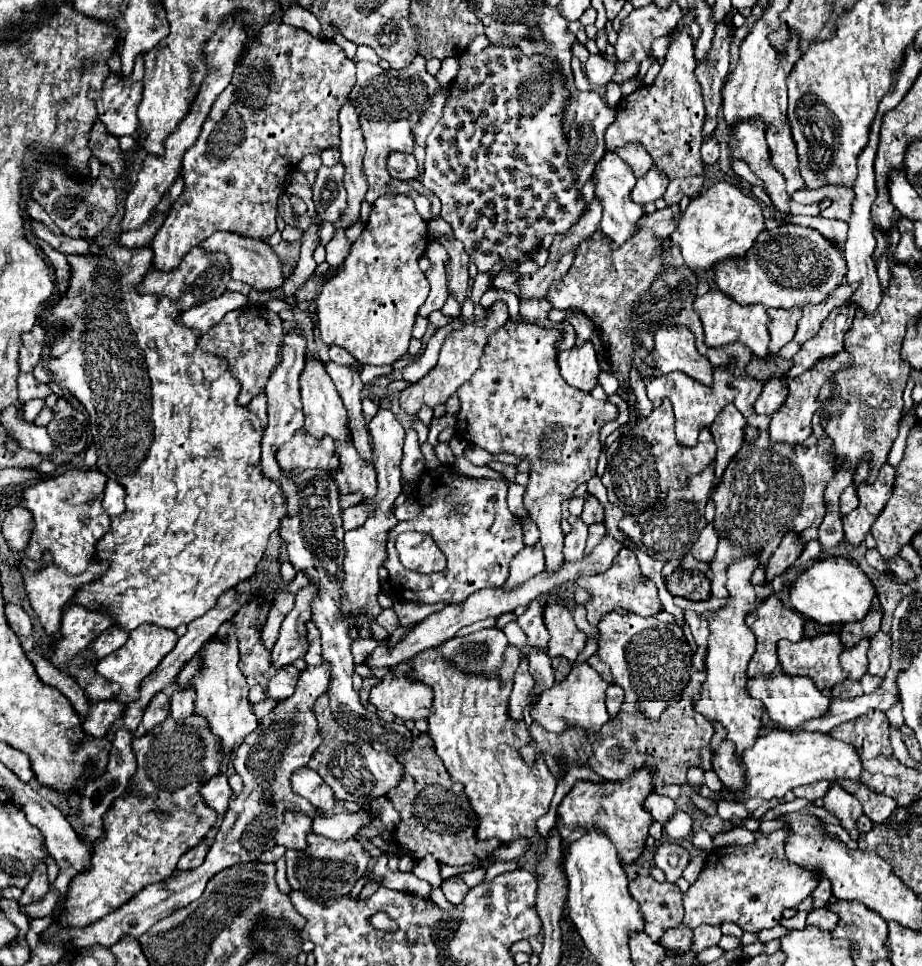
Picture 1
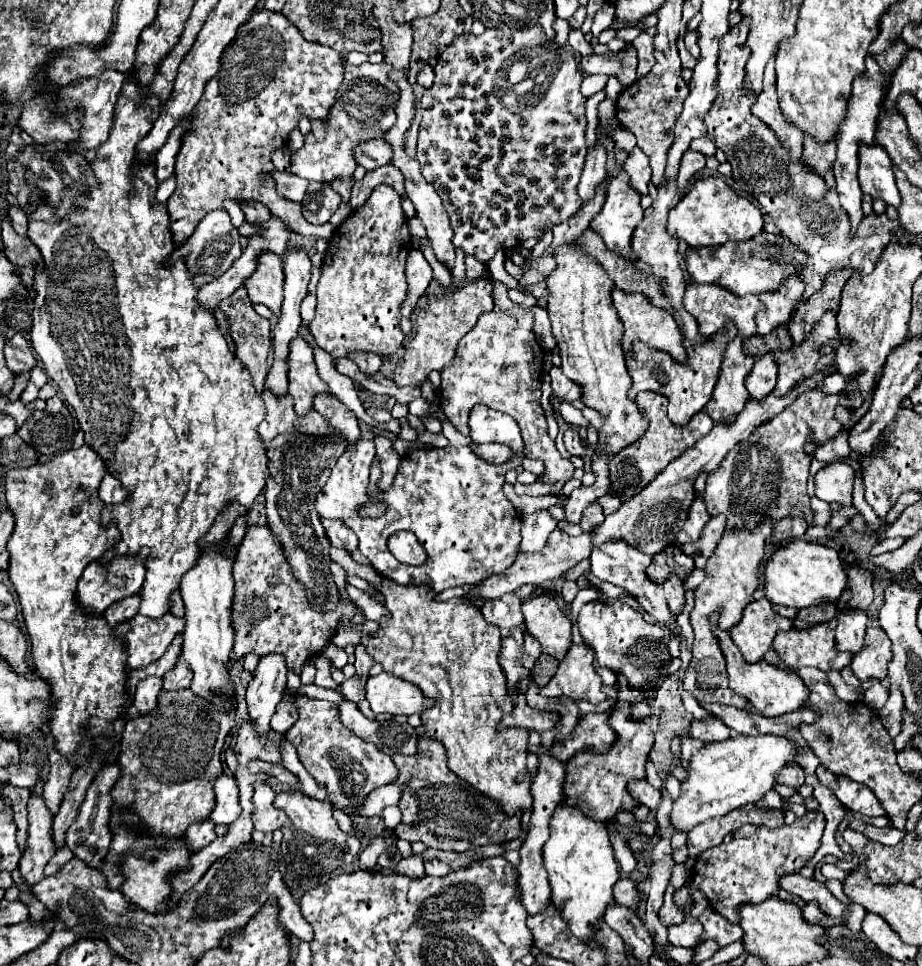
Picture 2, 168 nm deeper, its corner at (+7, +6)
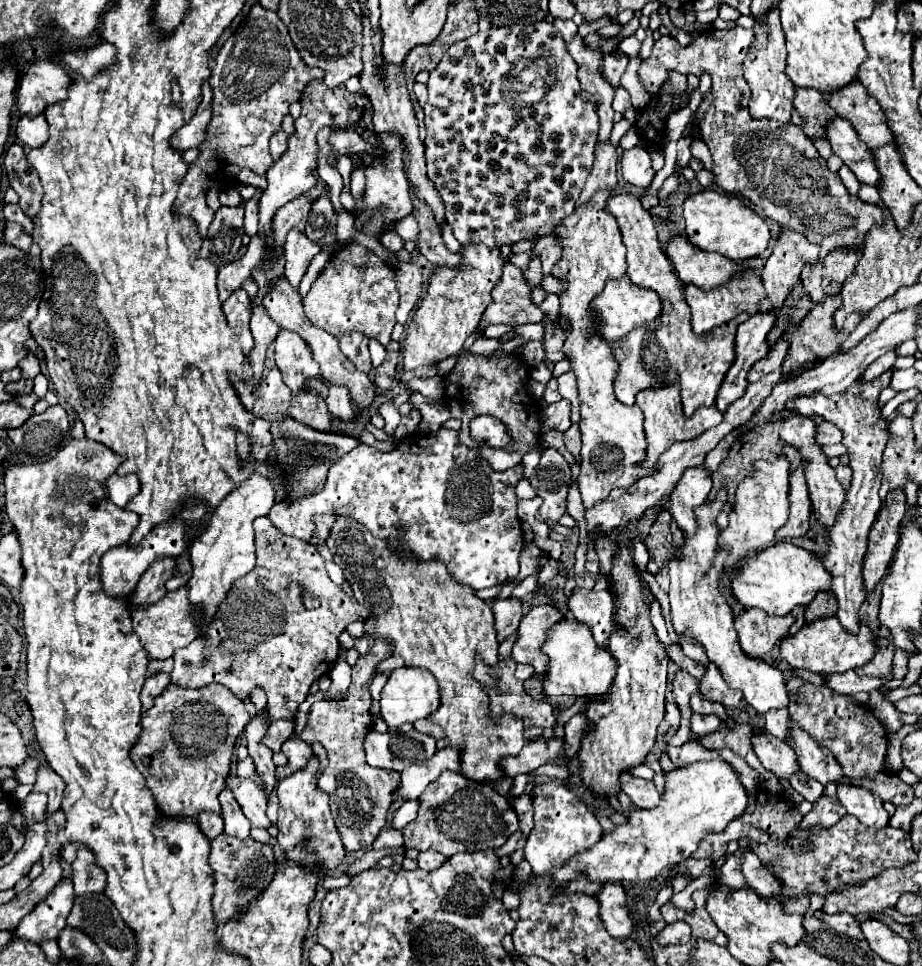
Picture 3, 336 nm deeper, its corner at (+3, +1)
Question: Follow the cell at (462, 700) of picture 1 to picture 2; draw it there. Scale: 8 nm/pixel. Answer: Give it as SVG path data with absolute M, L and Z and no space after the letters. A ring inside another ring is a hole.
M382 577L382 585L376 589L384 597L384 607L390 611L386 619L380 619L380 629L376 633L368 633L362 643L366 645L368 655L378 661L386 673L402 677L414 685L418 685L426 697L436 697L434 707L424 711L422 725L428 729L430 737L440 741L448 751L448 767L472 787L482 791L486 797L496 801L506 815L514 815L516 811L524 811L524 807L532 805L530 795L530 777L526 771L526 747L528 747L528 731L520 727L498 729L500 719L512 711L512 697L506 689L506 677L498 663L500 651L500 629L484 621L480 609L468 599L450 599L436 601L436 593L428 589L428 585L396 585ZM524 773L526 779L516 783L516 775Z

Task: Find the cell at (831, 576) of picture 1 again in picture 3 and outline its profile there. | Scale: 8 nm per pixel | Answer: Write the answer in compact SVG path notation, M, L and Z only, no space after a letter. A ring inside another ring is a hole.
M776 542L756 556L744 560L744 566L732 580L734 596L746 608L762 608L768 614L786 616L794 606L808 606L818 592L828 592L832 586L832 574L822 560L792 542Z

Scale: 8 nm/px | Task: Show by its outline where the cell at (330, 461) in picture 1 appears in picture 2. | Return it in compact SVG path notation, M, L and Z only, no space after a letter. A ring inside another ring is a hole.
M268 389L262 391L262 399L266 403L266 416L258 427L258 433L264 441L270 441L272 437L280 433L310 433L310 435L326 435L335 431L324 417L316 411L306 413L304 417L296 415L293 400L290 395L284 397L272 397Z

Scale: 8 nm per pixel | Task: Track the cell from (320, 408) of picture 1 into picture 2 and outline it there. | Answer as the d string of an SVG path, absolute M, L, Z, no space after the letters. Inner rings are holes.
M300 337L292 341L292 349L288 353L288 393L294 397L294 409L298 415L312 409L314 395L328 393L328 385L318 375L314 353Z

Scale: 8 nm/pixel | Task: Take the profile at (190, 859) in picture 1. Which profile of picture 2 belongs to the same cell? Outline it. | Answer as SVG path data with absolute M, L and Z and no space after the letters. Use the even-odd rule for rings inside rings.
M204 819L204 823L192 823L186 831L186 841L192 849L204 849L206 845L210 845L214 839L216 839L216 833L214 833L214 823L212 819Z

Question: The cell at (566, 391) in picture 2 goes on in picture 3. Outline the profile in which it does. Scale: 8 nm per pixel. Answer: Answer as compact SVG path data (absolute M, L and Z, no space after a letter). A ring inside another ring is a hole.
M560 400L556 404L550 404L542 410L542 426L540 432L548 428L558 428L566 432L570 428L570 400Z

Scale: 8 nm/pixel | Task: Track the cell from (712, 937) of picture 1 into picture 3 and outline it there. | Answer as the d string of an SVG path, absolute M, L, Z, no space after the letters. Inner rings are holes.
M676 922L668 924L660 934L658 942L660 944L684 944L690 940L690 926L686 922Z

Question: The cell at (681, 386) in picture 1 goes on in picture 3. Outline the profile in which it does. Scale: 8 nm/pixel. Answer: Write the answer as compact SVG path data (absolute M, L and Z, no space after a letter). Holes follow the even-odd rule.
M628 192L616 194L608 200L604 210L610 212L620 226L626 246L626 264L628 264L626 274L630 282L642 288L656 290L664 306L664 316L660 316L656 322L640 326L640 330L634 330L634 334L628 334L628 338L620 338L620 342L612 344L614 358L620 364L618 378L614 382L614 394L622 404L632 406L634 396L640 390L670 386L674 382L680 382L684 414L688 414L690 418L696 412L696 408L714 406L720 382L724 380L728 366L732 366L732 338L736 336L738 326L748 320L748 314L736 316L734 320L712 330L712 334L704 338L696 336L690 326L690 310L682 296L676 270L670 264L664 250L660 248L652 216L642 208L638 196Z

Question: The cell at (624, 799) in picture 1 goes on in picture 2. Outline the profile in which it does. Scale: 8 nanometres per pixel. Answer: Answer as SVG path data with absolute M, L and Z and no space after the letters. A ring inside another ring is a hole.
M620 673L618 677L618 695L616 703L610 707L610 717L608 725L616 733L616 741L606 753L594 753L592 749L576 753L568 763L566 763L566 781L564 781L564 799L568 805L578 805L582 807L592 819L596 821L610 821L616 817L620 809L632 811L636 807L636 801L630 797L626 783L632 779L642 779L646 777L646 759L648 753L654 745L654 733L658 729L658 717L644 717L644 719L634 719L630 713L630 707L636 703L646 701L652 705L654 701L654 689L632 689Z

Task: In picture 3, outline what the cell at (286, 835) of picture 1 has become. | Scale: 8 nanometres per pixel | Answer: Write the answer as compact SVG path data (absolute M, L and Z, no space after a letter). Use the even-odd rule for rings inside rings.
M230 774L226 780L228 788L234 792L238 804L242 806L244 814L252 822L252 828L270 828L270 820L266 816L266 794L264 788L260 788L256 782L238 778L236 774Z

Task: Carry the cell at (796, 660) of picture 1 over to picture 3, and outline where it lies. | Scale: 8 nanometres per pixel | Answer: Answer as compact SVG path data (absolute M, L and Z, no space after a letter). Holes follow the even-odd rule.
M836 616L832 618L822 618L806 624L802 630L798 630L794 636L786 636L780 642L780 656L796 670L810 670L822 676L828 676L832 672L846 672L864 666L872 654L876 652L876 642L874 634L870 628L862 626L860 634L848 634Z

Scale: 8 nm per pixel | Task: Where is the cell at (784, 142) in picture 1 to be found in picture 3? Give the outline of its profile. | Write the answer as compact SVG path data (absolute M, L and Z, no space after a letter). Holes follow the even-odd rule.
M772 10L766 26L754 24L754 32L756 32L756 42L752 46L752 54L748 54L748 58L744 60L744 78L752 90L750 114L754 118L772 118L772 120L778 120L780 124L788 124L792 122L796 88L792 86L790 78L784 74L786 36L782 32L778 10Z

